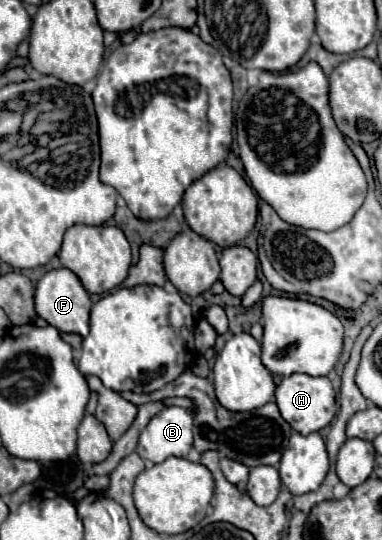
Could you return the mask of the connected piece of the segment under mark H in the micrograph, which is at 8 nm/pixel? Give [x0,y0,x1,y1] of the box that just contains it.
[275,373,337,435]

